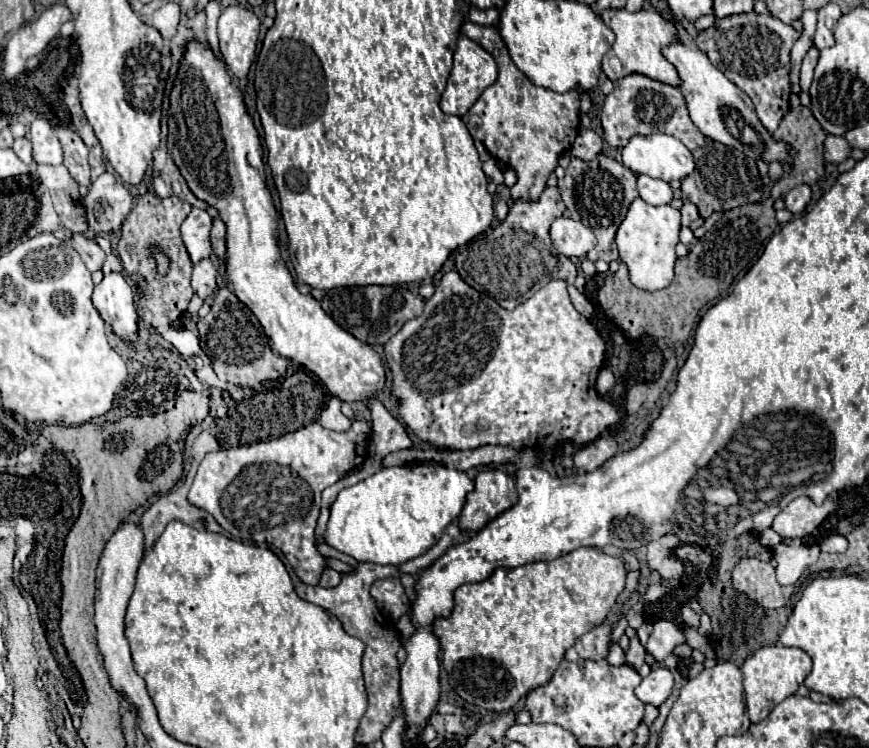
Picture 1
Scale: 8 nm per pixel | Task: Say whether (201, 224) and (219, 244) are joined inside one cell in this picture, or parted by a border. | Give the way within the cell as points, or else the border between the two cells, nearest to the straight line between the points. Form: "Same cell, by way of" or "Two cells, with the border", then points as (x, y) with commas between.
Two cells, with the border (212, 253), (210, 232), (213, 228), (213, 219), (215, 218), (215, 216)

